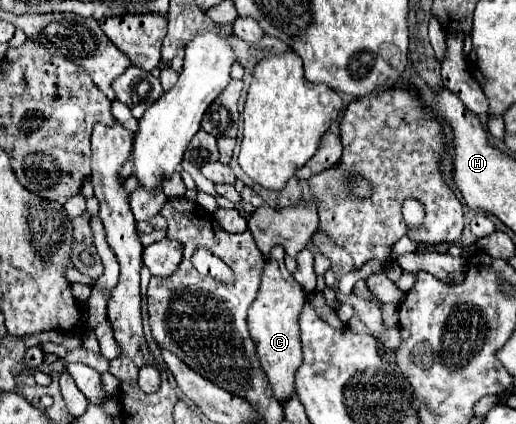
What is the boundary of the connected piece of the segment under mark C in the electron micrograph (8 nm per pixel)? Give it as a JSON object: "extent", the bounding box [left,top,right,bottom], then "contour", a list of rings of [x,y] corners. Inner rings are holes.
{"extent":[248,250,306,404],"contour":[[[274,250],[270,262],[266,262],[262,272],[262,284],[258,290],[258,298],[254,300],[250,314],[248,314],[248,328],[256,342],[258,360],[270,380],[274,396],[280,404],[294,392],[294,374],[302,364],[302,344],[300,344],[300,326],[298,316],[304,308],[306,292],[302,286],[292,278],[292,274],[284,266],[282,250]]]}

